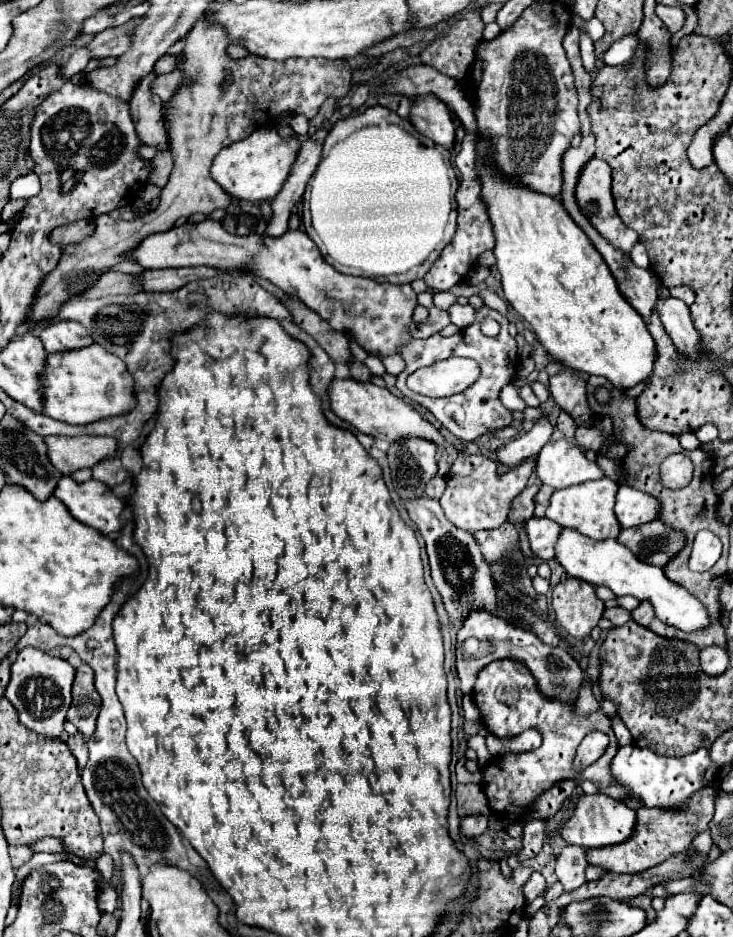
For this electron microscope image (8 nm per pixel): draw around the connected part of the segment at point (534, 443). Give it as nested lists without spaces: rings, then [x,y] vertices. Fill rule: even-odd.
[[[547,419],[537,421],[527,433],[511,439],[509,443],[501,445],[495,453],[499,463],[503,463],[505,467],[517,467],[521,465],[527,457],[537,455],[541,451],[541,447],[551,439],[553,427]]]

